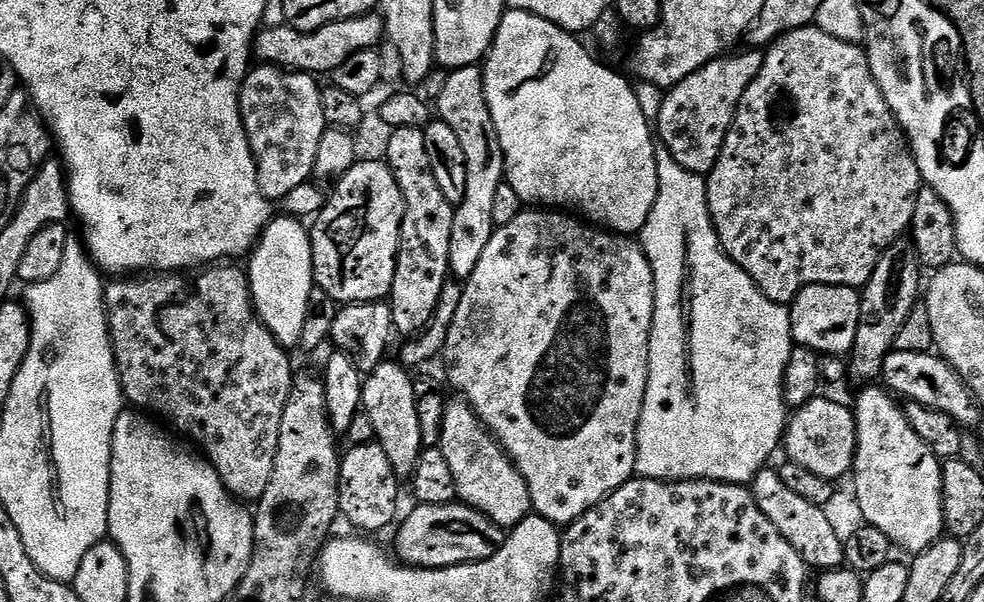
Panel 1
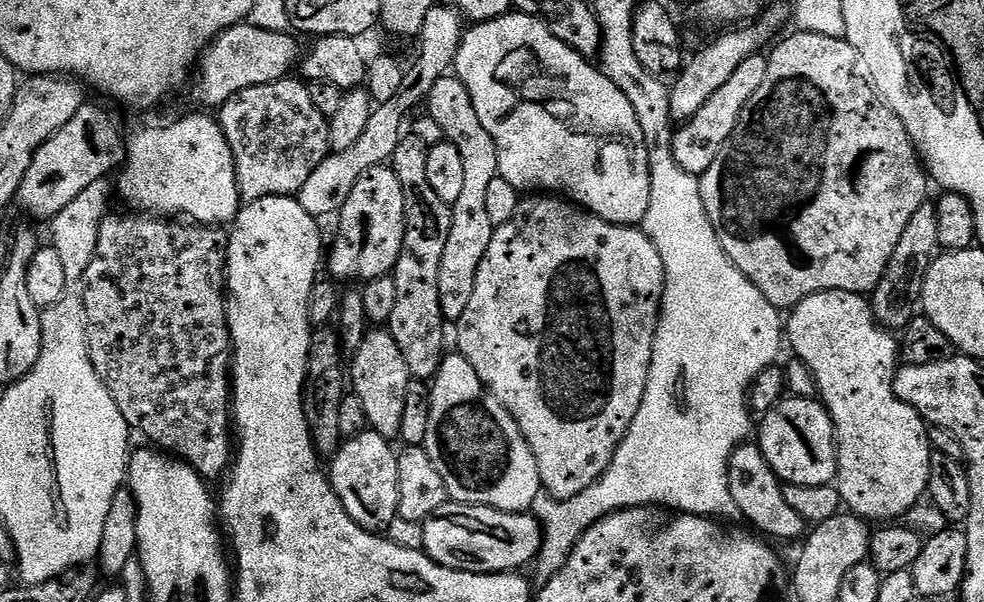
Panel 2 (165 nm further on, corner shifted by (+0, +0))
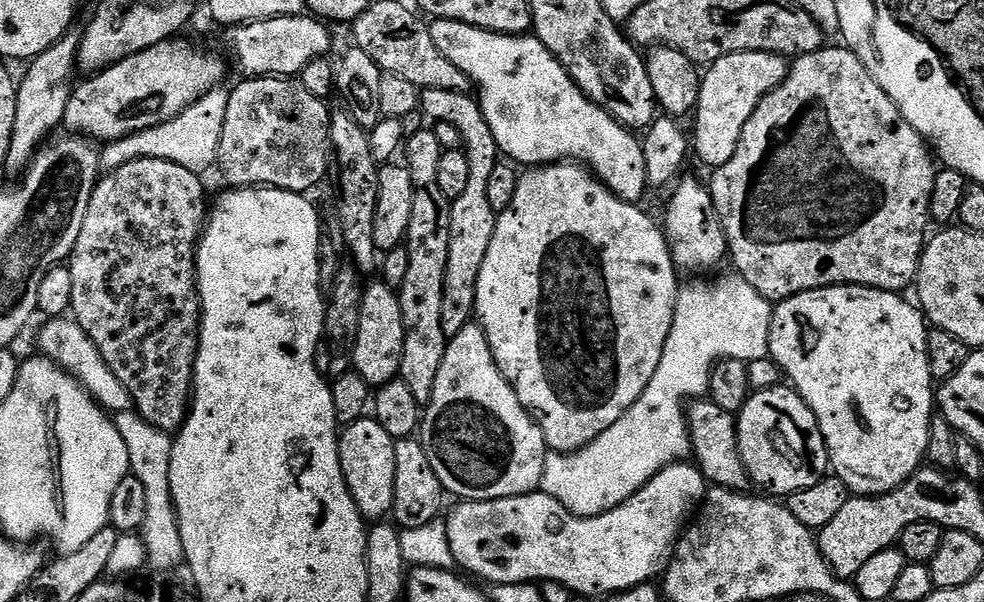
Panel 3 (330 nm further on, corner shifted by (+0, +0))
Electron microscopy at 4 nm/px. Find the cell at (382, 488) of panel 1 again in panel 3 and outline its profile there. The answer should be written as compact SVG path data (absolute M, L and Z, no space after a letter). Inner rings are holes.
M374 418L347 425L340 432L340 461L350 498L368 522L380 522L391 513L394 502L394 446L396 441Z

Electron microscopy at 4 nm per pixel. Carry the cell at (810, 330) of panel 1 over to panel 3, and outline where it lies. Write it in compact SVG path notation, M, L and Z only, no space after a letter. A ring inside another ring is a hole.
M857 284L837 286L835 288L815 288L809 292L800 292L779 301L772 309L772 325L770 326L770 342L768 356L780 368L781 373L790 379L791 387L810 406L814 418L818 418L818 426L822 430L822 438L828 447L828 462L831 471L842 482L846 482L849 493L857 496L881 496L898 486L902 486L925 463L928 451L928 431L934 415L934 381L930 374L928 361L929 325L926 317L915 303L912 304L898 292L887 292L877 288L863 288Z

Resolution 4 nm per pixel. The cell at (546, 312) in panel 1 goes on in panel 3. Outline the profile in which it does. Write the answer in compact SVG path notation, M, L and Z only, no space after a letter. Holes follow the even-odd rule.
M561 162L536 166L521 175L514 202L510 202L508 209L497 215L494 238L490 238L490 250L486 250L482 270L478 270L475 319L486 334L486 342L490 342L498 370L506 382L510 382L514 394L518 394L518 402L522 402L524 409L532 415L532 421L542 430L545 445L552 452L579 452L594 442L594 438L610 430L610 426L614 426L614 422L618 422L618 418L622 418L622 414L626 414L626 410L638 402L642 390L650 386L650 378L654 378L658 362L662 362L666 355L666 338L670 338L670 326L674 322L678 291L676 276L678 269L672 261L663 227L657 221L655 224L633 201L615 196L587 168L576 162Z

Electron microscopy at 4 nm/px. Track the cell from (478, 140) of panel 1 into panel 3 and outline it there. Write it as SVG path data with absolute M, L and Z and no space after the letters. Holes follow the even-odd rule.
M423 89L420 92L419 111L425 112L432 122L450 122L458 130L462 151L470 164L470 178L466 190L452 201L450 210L450 258L446 258L446 286L442 294L442 330L450 338L458 334L467 324L473 323L476 315L476 287L478 270L482 270L482 261L486 250L490 250L490 238L494 238L494 226L497 213L490 206L490 174L494 166L501 163L502 153L494 134L490 131L490 122L480 109L479 99L475 95L452 90Z

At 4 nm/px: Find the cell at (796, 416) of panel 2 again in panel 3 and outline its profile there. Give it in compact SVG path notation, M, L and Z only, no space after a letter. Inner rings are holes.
M777 386L760 391L753 391L748 401L740 407L736 416L738 430L738 450L742 454L742 462L748 471L749 481L753 485L765 488L765 493L776 498L786 498L798 490L806 490L822 478L829 475L828 447L822 438L822 430L818 426L818 418L806 406L806 402L791 386Z

